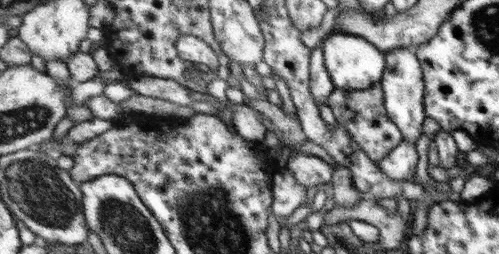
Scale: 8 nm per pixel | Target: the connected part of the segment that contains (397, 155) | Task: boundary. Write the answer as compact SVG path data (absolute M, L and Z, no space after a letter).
M404 139L395 149L387 154L378 165L383 173L397 181L408 181L417 173L417 147L408 139Z

